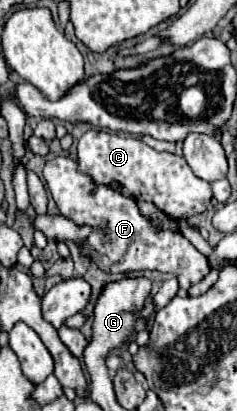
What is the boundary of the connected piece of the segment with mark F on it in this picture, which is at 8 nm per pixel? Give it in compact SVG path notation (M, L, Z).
M51 158L43 168L43 178L63 216L71 218L77 224L93 226L93 232L85 240L83 250L91 260L97 262L101 270L119 274L139 270L171 272L179 278L179 286L185 290L189 290L209 274L209 260L183 234L163 232L155 228L149 218L143 218L139 214L135 200L121 196L113 188L99 186L95 190L91 178L79 174L75 160Z

